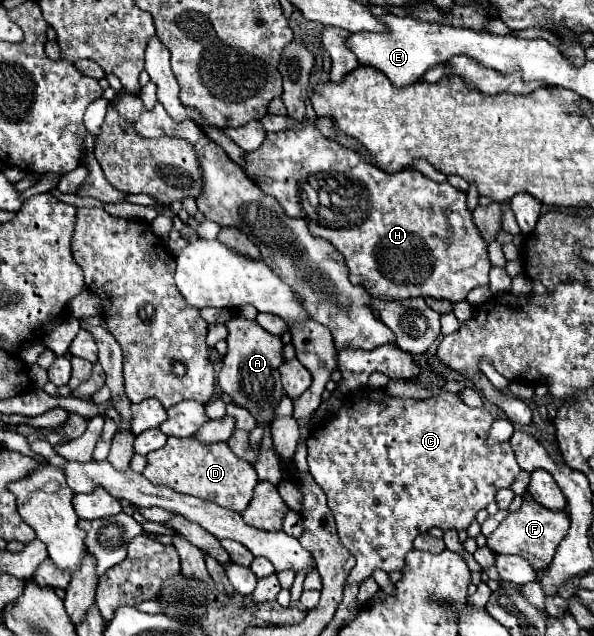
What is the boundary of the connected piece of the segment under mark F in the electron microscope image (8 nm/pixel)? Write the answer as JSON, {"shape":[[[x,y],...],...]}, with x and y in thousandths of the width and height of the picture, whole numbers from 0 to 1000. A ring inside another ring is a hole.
{"shape":[[[882,775],[879,781],[882,781],[879,797],[872,803],[859,807],[838,825],[838,832],[822,844],[822,860],[828,860],[828,866],[842,869],[842,873],[875,873],[875,876],[889,879],[902,898],[912,898],[912,895],[919,895],[919,888],[926,888],[926,882],[936,869],[936,860],[953,844],[953,838],[960,832],[960,816],[949,803],[926,803],[926,800],[906,794],[889,775]]]}

